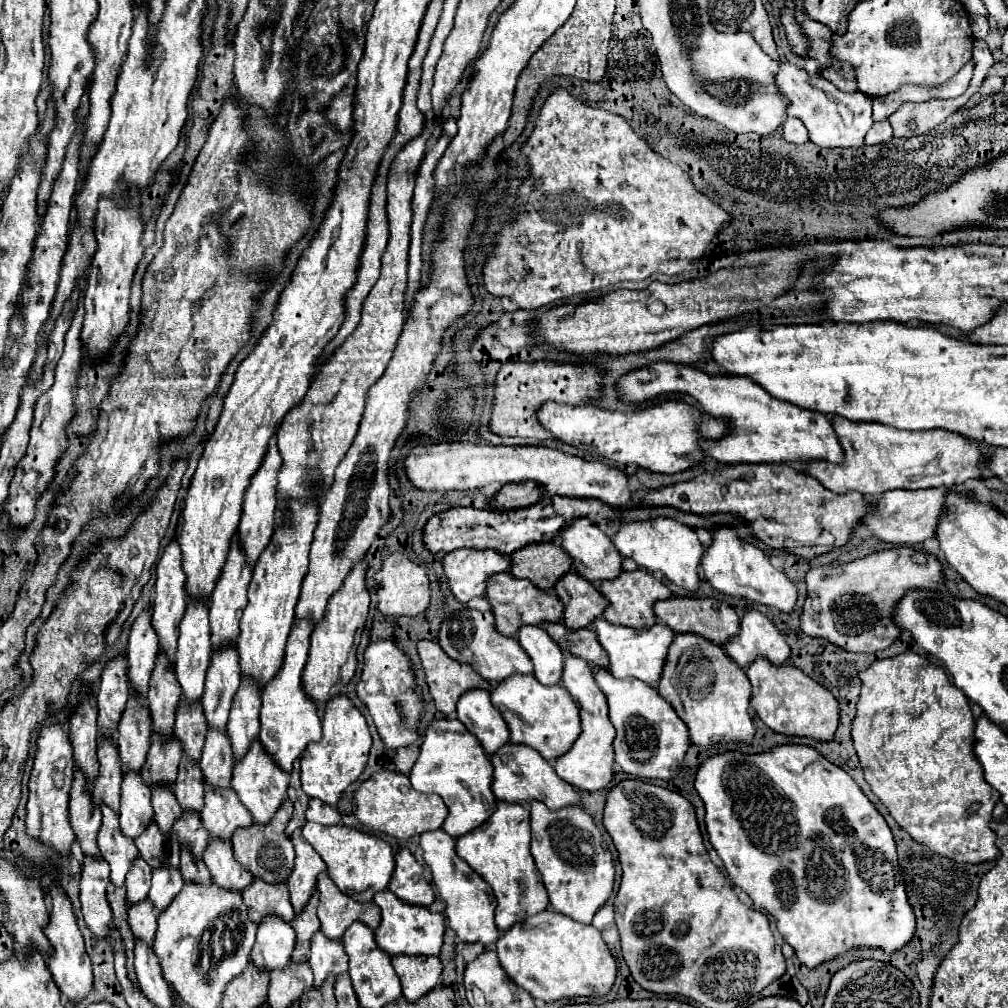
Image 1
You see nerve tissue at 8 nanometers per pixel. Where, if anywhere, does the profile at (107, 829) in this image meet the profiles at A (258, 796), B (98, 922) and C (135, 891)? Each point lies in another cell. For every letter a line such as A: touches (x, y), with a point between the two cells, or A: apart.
A: apart
B: touches (109, 866)
C: touches (129, 869)

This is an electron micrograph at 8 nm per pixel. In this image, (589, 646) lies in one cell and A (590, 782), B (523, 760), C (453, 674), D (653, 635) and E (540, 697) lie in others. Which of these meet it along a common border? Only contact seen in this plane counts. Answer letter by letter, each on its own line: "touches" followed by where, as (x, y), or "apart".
A: touches (576, 656)
B: apart
C: apart
D: touches (601, 645)
E: apart

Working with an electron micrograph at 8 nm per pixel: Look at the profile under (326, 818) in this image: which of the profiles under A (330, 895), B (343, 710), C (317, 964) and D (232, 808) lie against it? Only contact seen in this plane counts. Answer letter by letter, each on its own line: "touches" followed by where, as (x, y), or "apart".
A: apart
B: touches (324, 801)
C: apart
D: apart

